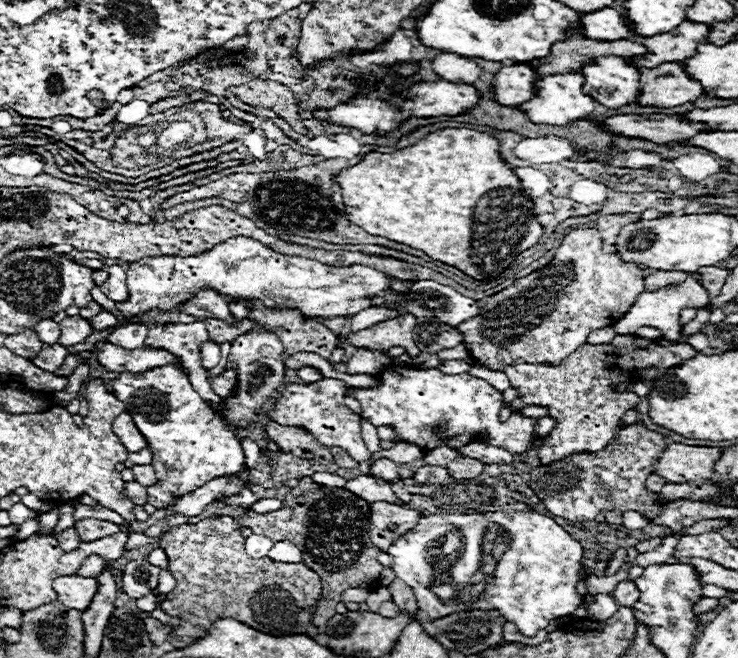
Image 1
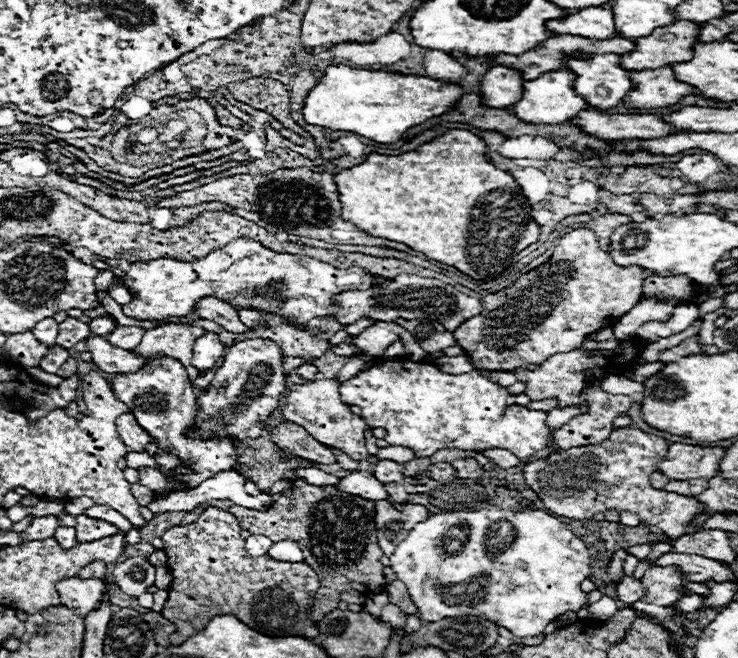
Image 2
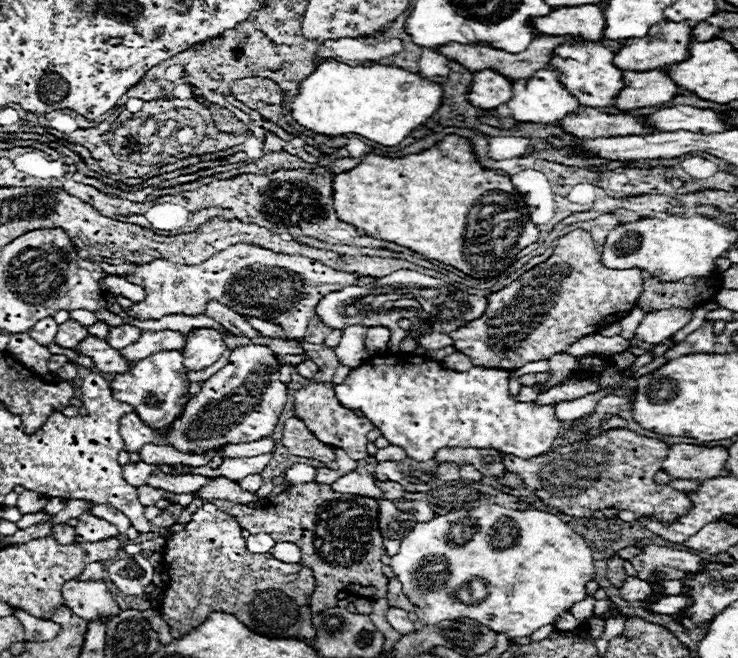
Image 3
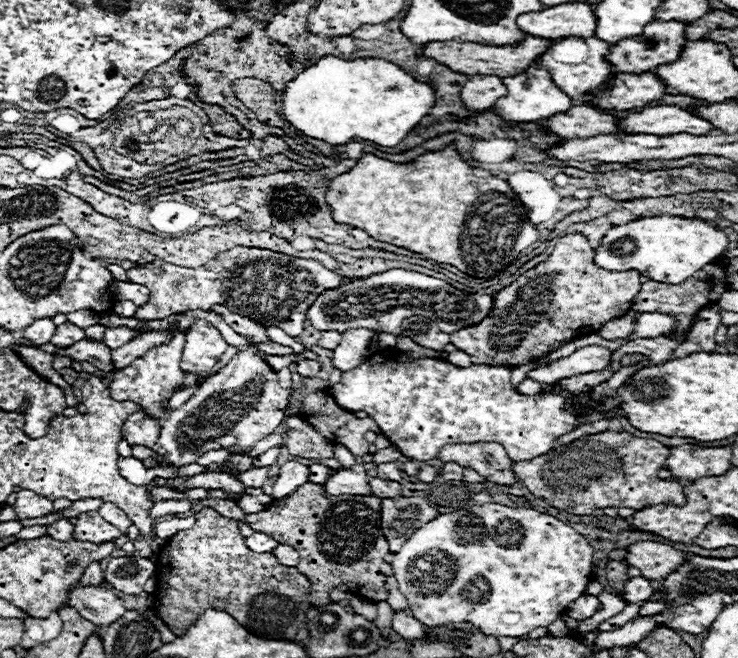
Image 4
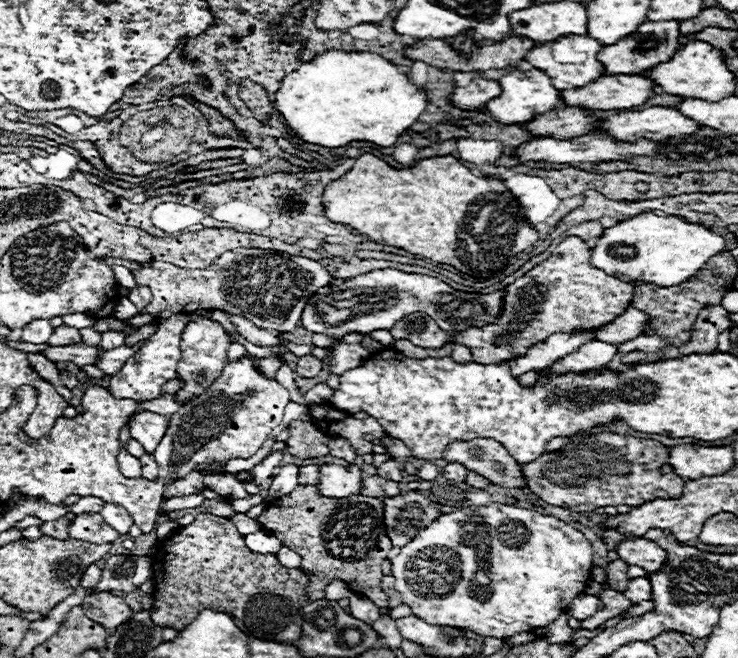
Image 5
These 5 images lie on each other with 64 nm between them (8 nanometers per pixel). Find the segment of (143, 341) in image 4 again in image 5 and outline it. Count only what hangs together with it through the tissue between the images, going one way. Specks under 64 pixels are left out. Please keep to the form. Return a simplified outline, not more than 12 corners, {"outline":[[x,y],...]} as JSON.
{"outline":[[142,342],[100,354],[96,366],[104,374],[116,374],[120,366],[140,350]]}

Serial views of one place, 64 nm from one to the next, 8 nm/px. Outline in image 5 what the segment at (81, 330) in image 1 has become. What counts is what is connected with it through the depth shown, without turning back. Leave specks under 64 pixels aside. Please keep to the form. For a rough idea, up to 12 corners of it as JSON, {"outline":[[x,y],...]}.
{"outline":[[70,326],[54,328],[50,346],[82,342],[80,332]]}

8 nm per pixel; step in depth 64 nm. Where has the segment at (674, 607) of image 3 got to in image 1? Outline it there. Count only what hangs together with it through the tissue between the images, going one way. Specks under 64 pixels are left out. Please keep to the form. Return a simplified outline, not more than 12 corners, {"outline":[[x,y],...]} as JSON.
{"outline":[[700,598],[694,602],[696,614],[710,612],[718,606],[718,598]]}

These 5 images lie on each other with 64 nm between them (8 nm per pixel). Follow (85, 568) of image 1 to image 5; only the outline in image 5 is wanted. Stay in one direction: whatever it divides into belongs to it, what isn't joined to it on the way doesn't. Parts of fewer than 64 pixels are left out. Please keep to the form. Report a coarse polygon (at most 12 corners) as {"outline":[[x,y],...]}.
{"outline":[[96,564],[88,566],[80,586],[92,588],[100,580],[100,570]]}

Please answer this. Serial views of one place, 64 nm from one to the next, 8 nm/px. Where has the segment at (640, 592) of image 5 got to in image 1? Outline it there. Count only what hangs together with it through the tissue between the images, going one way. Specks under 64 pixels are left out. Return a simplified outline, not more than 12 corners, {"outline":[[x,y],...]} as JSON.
{"outline":[[624,580],[612,596],[620,606],[632,608],[640,598],[634,580]]}

